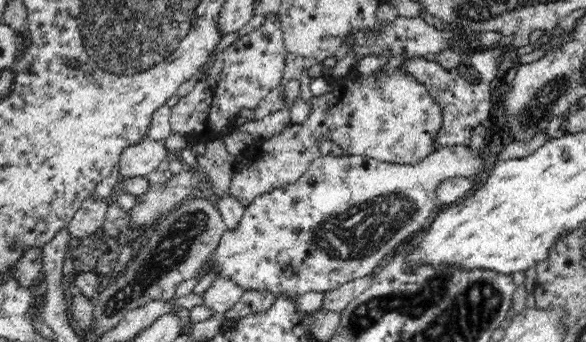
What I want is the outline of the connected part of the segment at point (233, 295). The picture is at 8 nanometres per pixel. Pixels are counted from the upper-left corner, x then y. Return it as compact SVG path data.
M219 276L205 291L204 304L217 315L222 315L239 301L244 291L245 289L237 285L232 279Z

